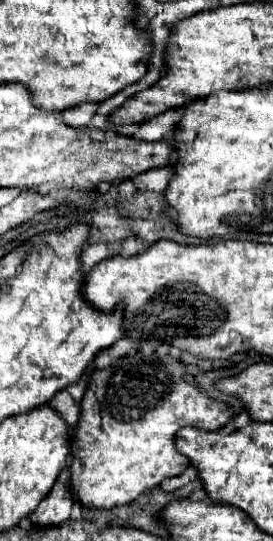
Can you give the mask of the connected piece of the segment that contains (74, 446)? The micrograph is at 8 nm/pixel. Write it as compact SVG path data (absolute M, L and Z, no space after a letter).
M135 355L135 357L125 357L125 359L117 359L109 369L99 369L91 375L89 379L89 387L83 395L83 401L81 401L81 415L79 415L79 421L77 425L71 429L71 465L69 465L69 471L71 471L71 483L69 487L73 489L73 497L77 497L77 501L83 505L83 507L89 507L89 509L113 509L113 507L119 507L119 505L127 505L131 501L135 501L143 491L147 489L153 489L157 487L163 479L167 477L177 477L181 475L187 467L189 467L189 461L177 453L177 449L173 447L173 435L177 433L177 429L181 427L197 427L197 429L203 429L203 431L217 431L221 429L227 421L231 419L231 409L225 405L225 403L219 403L219 401L213 401L207 397L205 391L201 391L195 381L191 381L187 377L187 369L185 365L181 365L177 359L173 357L151 357L151 359L145 359L141 355Z

